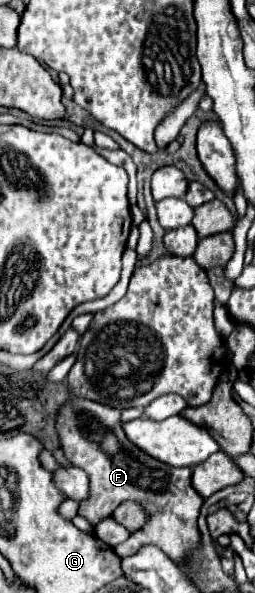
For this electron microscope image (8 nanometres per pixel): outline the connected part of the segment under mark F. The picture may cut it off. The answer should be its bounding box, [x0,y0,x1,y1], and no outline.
[56,397,202,563]

